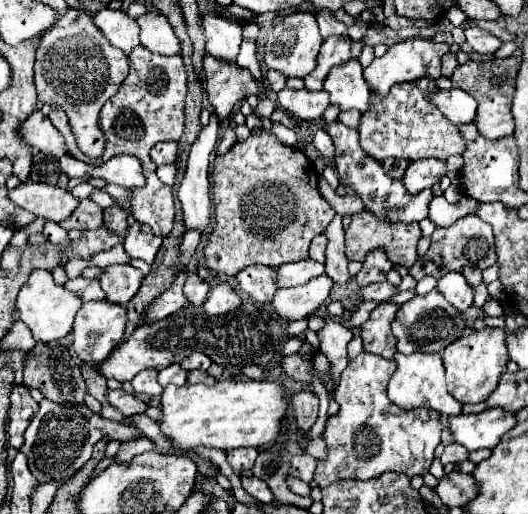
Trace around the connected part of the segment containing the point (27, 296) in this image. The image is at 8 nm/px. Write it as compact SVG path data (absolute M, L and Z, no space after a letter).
M35 270L29 276L29 280L25 282L25 286L19 290L17 314L19 314L19 320L25 326L29 326L29 330L33 332L33 338L37 342L53 342L53 340L61 340L69 334L69 330L73 326L73 318L75 318L77 310L81 308L81 304L83 302L73 292L55 284L49 270Z

